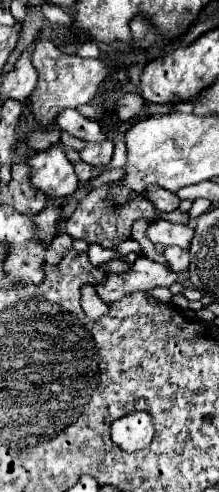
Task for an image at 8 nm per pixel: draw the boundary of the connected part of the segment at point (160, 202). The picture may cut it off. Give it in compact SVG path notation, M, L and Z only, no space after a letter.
M150 188L150 194L148 194L148 200L160 210L160 212L172 212L178 208L180 204L180 198L164 188Z

